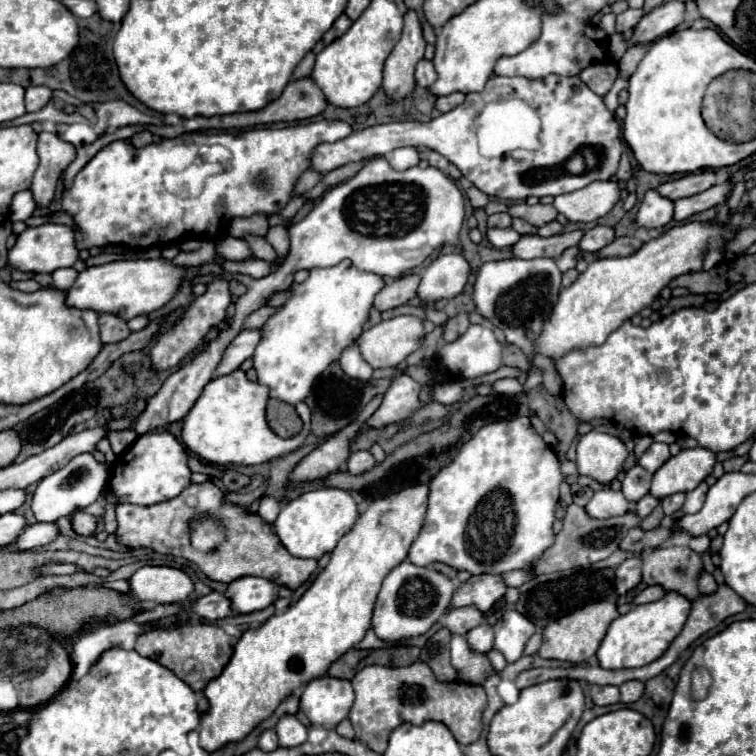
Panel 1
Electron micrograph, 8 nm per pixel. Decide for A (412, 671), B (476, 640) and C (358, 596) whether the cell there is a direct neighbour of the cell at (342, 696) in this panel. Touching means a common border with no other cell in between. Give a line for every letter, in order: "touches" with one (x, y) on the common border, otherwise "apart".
A: touches (354, 698)
B: apart
C: touches (313, 679)

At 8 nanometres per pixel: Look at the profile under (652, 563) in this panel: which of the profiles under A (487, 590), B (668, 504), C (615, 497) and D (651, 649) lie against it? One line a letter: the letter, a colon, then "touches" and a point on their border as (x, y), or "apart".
A: apart
B: apart
C: apart
D: touches (680, 594)

